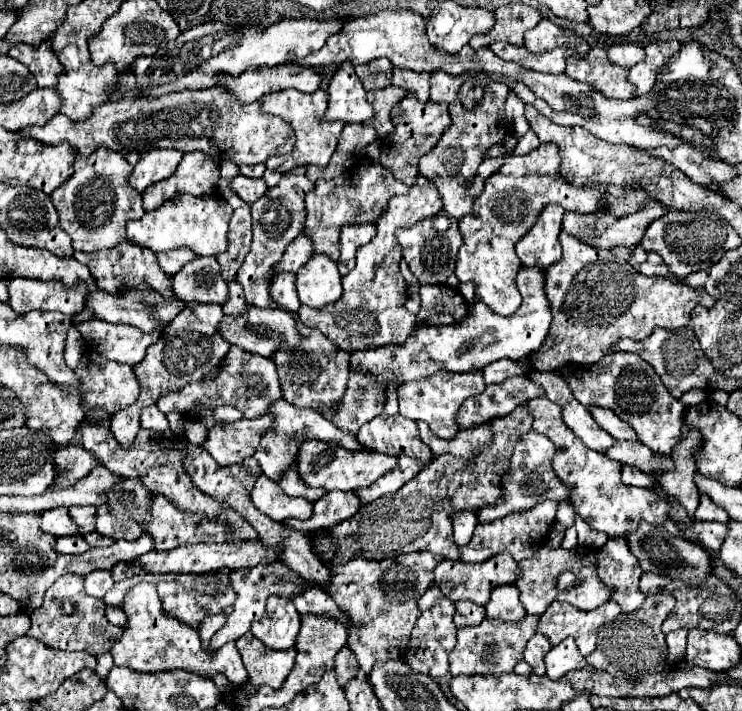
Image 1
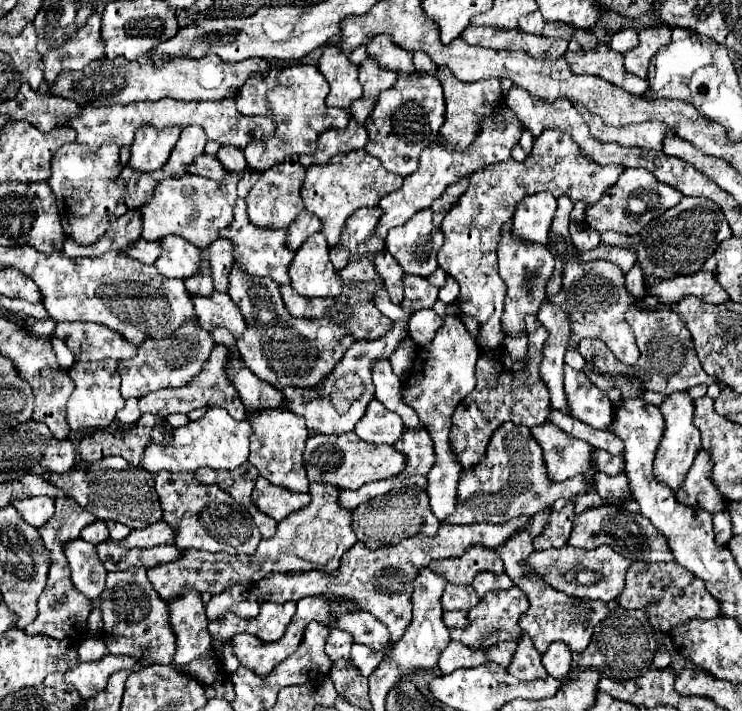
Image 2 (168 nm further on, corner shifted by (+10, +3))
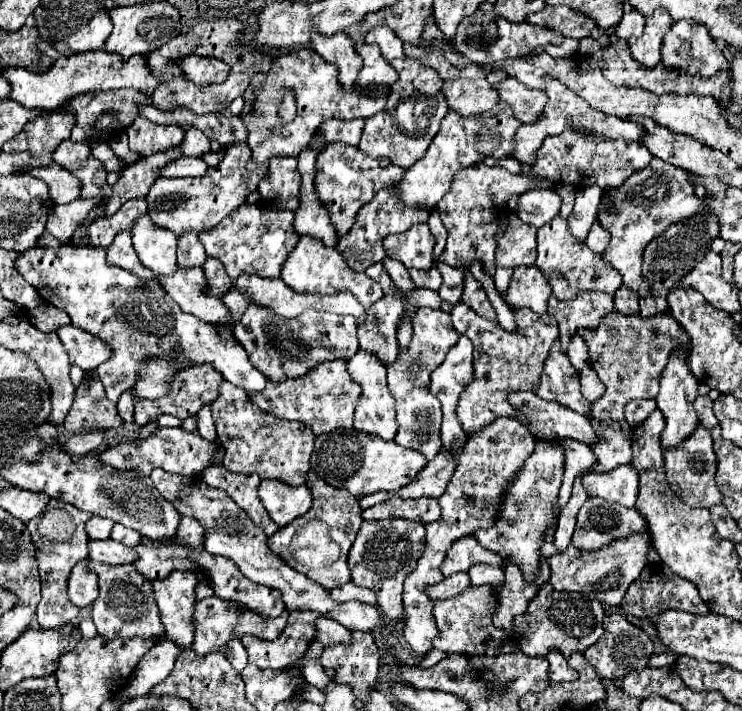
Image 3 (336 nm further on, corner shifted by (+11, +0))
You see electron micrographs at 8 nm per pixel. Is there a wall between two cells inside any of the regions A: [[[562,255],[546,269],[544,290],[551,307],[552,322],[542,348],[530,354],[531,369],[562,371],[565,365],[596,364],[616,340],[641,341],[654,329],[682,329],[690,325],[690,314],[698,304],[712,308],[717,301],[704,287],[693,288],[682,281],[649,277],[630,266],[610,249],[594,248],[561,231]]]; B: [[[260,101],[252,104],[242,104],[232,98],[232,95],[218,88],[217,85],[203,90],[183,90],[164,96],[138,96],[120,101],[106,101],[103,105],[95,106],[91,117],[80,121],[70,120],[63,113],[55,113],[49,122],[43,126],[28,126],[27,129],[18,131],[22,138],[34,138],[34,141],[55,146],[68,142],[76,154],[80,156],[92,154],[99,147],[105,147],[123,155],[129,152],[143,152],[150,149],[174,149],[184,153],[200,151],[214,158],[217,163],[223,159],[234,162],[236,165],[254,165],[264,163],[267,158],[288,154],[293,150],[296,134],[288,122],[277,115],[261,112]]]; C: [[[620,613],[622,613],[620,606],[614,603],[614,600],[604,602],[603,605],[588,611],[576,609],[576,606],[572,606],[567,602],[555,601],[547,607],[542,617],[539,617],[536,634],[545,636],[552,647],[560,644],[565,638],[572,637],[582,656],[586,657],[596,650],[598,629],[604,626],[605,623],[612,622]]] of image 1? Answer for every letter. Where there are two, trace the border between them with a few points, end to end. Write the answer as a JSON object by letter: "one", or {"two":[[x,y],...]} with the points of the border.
{"A":"one","B":"one","C":"one"}

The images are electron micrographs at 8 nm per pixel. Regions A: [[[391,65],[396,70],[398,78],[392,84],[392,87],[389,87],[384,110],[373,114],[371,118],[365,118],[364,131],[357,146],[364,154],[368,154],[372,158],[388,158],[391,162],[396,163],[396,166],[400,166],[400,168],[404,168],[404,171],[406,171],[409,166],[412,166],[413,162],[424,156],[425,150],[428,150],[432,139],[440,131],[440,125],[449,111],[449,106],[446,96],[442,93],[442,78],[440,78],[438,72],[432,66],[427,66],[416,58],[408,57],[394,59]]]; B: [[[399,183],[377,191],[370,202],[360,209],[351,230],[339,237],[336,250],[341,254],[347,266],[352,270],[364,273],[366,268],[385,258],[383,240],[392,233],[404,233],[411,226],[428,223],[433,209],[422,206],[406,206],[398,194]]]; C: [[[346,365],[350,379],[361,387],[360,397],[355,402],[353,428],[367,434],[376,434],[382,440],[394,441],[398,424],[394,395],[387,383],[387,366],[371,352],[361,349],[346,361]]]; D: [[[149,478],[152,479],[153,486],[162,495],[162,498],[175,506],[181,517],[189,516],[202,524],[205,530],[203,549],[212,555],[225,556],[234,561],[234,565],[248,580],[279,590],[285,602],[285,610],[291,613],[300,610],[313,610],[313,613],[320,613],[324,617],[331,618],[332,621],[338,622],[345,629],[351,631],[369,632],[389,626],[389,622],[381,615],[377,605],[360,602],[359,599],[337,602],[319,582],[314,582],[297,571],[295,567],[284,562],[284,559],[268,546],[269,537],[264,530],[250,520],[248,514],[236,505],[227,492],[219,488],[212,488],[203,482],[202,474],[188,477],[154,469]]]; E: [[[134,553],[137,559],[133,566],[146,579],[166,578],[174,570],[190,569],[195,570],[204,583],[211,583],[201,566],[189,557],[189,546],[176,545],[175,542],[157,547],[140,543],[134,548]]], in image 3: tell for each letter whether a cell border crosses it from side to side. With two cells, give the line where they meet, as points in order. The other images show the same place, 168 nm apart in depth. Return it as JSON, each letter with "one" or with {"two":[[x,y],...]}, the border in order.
{"A":"one","B":"one","C":"one","D":"one","E":"one"}

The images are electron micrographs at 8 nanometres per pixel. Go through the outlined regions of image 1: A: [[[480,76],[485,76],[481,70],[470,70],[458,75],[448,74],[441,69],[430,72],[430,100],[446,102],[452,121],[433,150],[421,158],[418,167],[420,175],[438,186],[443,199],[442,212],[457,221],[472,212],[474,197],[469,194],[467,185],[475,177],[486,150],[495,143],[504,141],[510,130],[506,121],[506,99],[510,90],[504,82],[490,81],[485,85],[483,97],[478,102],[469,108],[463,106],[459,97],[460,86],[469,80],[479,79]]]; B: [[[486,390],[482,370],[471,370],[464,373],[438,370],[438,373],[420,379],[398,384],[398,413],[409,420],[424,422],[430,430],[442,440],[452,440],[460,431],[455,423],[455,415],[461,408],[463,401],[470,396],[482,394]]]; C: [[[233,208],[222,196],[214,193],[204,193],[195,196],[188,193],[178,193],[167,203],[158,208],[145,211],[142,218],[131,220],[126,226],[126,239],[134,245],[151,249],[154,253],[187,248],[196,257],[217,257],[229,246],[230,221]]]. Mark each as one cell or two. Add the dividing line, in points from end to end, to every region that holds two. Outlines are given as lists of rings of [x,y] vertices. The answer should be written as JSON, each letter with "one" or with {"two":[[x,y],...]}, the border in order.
{"A":"one","B":"one","C":"one"}

